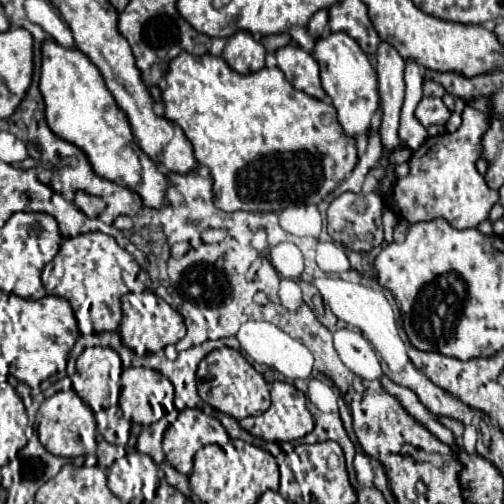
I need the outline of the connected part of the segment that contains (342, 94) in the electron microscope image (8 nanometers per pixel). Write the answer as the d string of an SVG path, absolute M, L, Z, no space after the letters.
M329 33L315 41L313 57L321 69L321 81L325 93L331 97L333 107L337 109L337 121L349 137L359 137L371 131L371 119L379 109L377 93L377 73L369 63L369 57L361 51L359 43L347 33Z

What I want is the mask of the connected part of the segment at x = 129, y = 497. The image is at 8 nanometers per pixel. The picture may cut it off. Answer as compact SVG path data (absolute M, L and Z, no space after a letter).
M125 457L117 459L109 467L109 489L123 501L123 503L141 503L141 477L131 469Z

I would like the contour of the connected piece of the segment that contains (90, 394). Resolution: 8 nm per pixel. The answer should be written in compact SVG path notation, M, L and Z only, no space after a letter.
M89 347L76 361L72 387L95 413L105 411L118 404L122 370L122 361L113 349Z

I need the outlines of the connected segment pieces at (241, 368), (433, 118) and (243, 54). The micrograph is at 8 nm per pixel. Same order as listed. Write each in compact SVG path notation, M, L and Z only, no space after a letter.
M229 347L215 349L201 359L197 367L197 391L205 403L237 421L249 415L261 415L269 409L269 385L263 375L259 375L239 351Z
M423 97L415 109L415 117L423 127L445 125L449 115L449 109L443 105L439 97Z
M237 31L227 39L223 49L223 59L229 67L241 75L259 71L265 67L265 47L251 37L247 31Z

